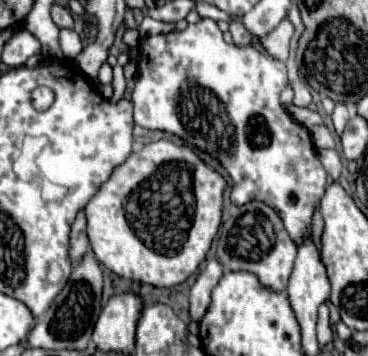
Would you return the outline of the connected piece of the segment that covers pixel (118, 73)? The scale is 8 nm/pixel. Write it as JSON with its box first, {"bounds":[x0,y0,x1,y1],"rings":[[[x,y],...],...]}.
{"bounds":[112,65,126,99],"rings":[[[120,65],[114,67],[114,81],[112,81],[112,85],[114,85],[112,99],[120,99],[124,95],[124,89],[126,89],[126,77],[124,77],[124,69]]]}

